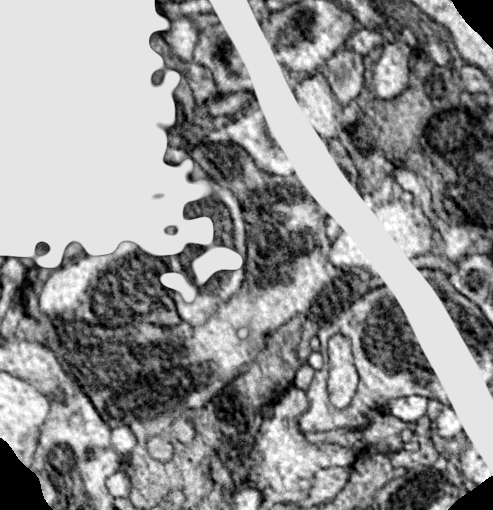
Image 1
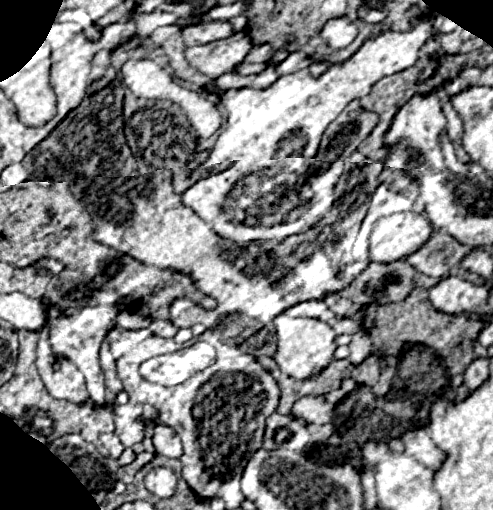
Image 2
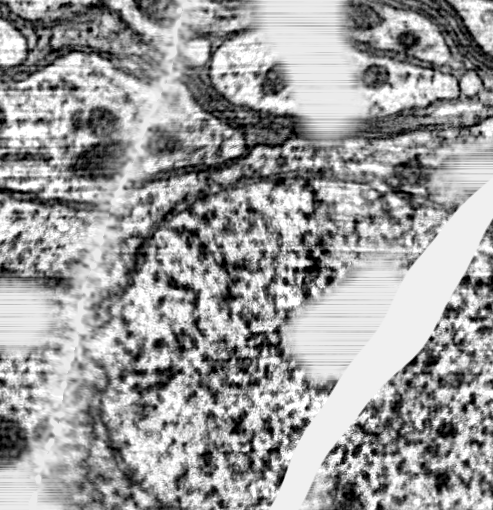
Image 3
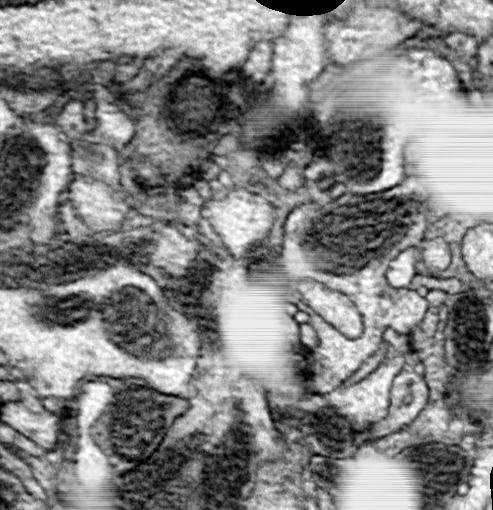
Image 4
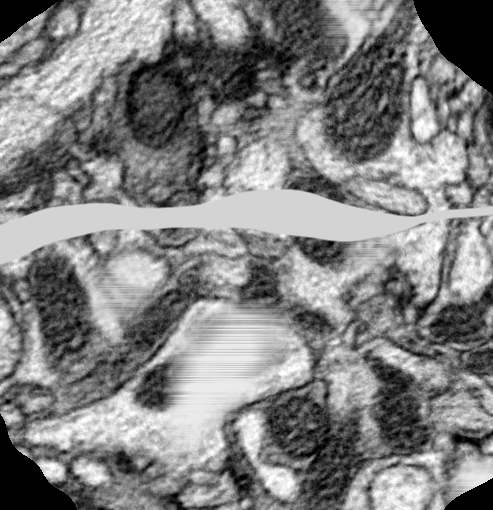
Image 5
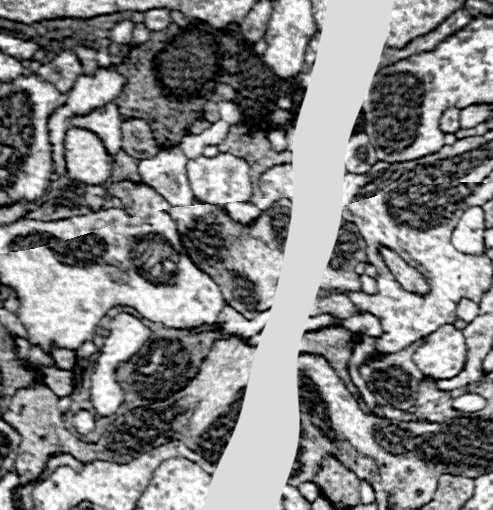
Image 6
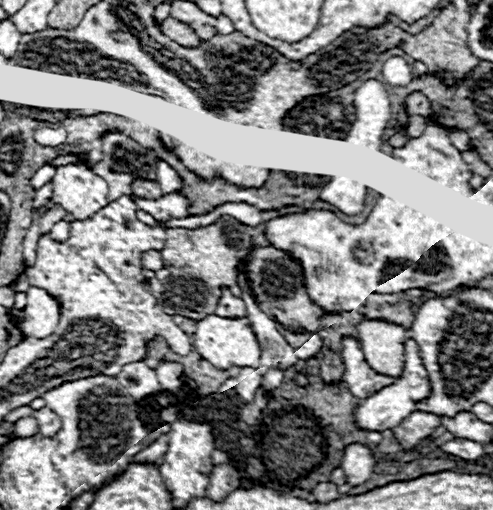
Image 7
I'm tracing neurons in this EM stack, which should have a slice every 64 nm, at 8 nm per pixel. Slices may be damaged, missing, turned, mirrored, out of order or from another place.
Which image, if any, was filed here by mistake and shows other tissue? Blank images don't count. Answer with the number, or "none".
3

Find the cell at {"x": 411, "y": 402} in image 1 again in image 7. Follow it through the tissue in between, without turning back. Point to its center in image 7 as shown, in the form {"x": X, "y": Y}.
{"x": 41, "y": 315}

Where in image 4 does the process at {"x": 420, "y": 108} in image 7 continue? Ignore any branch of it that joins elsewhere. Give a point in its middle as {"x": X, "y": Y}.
{"x": 24, "y": 445}

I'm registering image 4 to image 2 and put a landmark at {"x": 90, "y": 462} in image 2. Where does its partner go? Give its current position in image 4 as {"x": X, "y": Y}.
{"x": 461, "y": 322}

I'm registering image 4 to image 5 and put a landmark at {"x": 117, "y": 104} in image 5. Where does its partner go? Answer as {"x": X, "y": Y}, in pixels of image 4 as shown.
{"x": 160, "y": 84}

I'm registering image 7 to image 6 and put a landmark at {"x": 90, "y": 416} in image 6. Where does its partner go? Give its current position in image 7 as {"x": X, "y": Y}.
{"x": 388, "y": 76}

